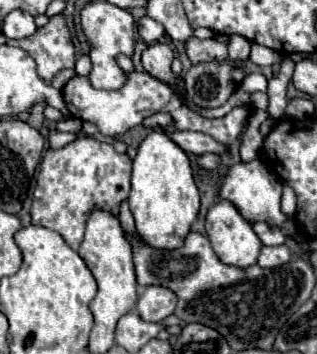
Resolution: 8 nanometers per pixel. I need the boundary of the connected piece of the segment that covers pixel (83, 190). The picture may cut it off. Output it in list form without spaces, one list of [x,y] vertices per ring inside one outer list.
[[[80,136],[60,150],[48,150],[42,158],[34,200],[32,200],[32,224],[56,230],[64,242],[78,250],[84,224],[92,208],[104,208],[118,214],[118,204],[128,198],[130,192],[132,160],[128,154],[118,154],[110,144],[98,142],[90,136]]]

